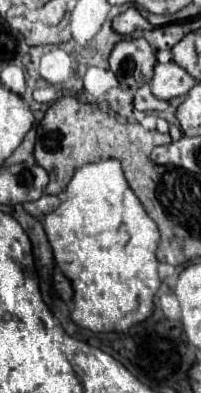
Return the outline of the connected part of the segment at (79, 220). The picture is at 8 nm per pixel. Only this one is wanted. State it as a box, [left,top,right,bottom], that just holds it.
[43,158,161,332]

